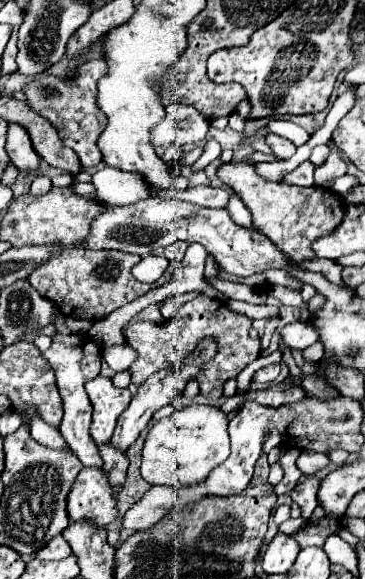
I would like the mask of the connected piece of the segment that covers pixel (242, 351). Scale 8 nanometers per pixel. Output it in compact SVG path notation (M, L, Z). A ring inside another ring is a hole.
M204 293L196 295L192 301L178 307L176 317L162 325L154 325L148 321L132 323L124 337L126 341L138 351L138 359L132 363L132 383L140 385L144 383L152 373L164 367L176 367L182 363L184 355L188 355L202 337L214 337L218 345L218 355L206 365L204 373L200 373L196 379L200 381L200 391L208 399L218 399L222 395L222 387L226 379L236 377L248 363L254 361L256 355L260 355L260 338L252 339L249 335L252 319L240 313L234 313L228 309L224 301L212 299Z

